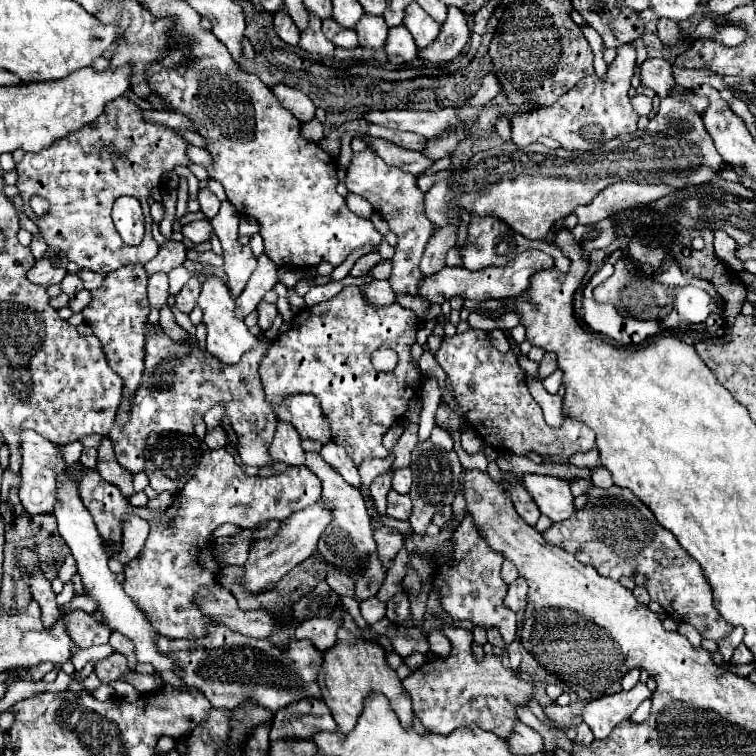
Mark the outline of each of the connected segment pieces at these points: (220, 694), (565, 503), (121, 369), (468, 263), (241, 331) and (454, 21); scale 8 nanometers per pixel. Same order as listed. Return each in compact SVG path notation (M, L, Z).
M210 626L210 632L202 640L166 640L158 636L158 650L166 656L174 656L182 664L180 680L186 686L198 688L210 700L214 708L234 710L242 700L254 700L258 706L264 706L272 712L302 700L302 698L320 698L320 688L316 682L322 652L310 644L310 640L292 640L286 650L276 648L268 638L254 640L242 636L226 626Z
M524 474L522 486L530 494L530 498L538 504L540 514L548 516L552 522L566 520L574 514L570 484L562 478L540 476L540 474Z
M126 264L116 268L104 278L102 286L92 292L92 302L82 310L86 324L102 344L110 368L114 368L114 372L122 378L122 402L116 412L116 420L126 420L126 404L130 404L130 396L134 396L134 388L138 388L142 378L146 324L150 314L146 282L148 274L144 264Z
M472 214L470 226L468 226L468 238L462 246L458 246L460 256L462 256L462 266L468 270L480 270L484 266L504 266L510 260L514 260L514 256L518 252L530 249L538 249L550 255L555 267L560 271L568 272L570 269L570 260L554 244L545 240L526 240L524 236L516 234L514 230L510 230L504 222L500 222L496 218L480 218L480 216Z
M204 276L198 306L200 306L202 314L204 314L202 322L206 326L206 336L208 336L206 350L210 354L214 354L218 360L222 360L224 364L236 364L244 352L248 352L250 348L254 348L260 342L256 336L250 334L250 330L244 324L244 320L238 320L234 316L234 298L230 296L226 284L220 278Z
M450 6L448 18L440 28L438 38L434 40L434 44L420 48L418 56L424 60L430 60L430 62L450 62L462 52L466 42L468 42L466 16L460 8Z

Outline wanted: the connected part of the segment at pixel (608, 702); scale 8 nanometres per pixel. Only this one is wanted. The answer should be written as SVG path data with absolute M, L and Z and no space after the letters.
M638 682L630 692L618 692L612 696L590 700L582 710L582 720L590 726L596 740L602 740L618 722L628 720L638 704L648 700L650 696L652 692L648 690L648 686Z

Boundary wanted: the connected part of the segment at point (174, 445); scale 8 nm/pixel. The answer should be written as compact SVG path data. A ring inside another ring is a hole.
M152 432L148 436L146 442L146 464L144 464L144 472L150 478L150 486L160 494L164 490L176 494L180 492L180 488L194 476L198 464L200 464L200 456L202 456L202 448L200 442L196 440L196 436L190 434L178 434L178 432Z

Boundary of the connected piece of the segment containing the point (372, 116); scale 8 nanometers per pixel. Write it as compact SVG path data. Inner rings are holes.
M442 108L436 112L420 112L420 110L370 110L364 114L364 120L370 124L386 126L392 130L402 130L402 132L414 132L424 138L434 138L440 136L446 126L456 124L456 110L454 108Z

